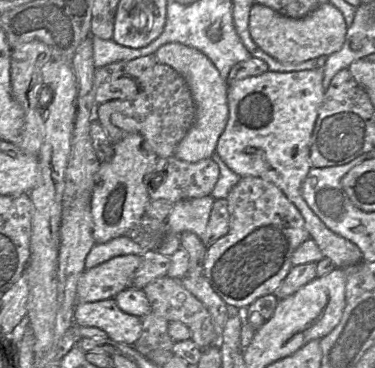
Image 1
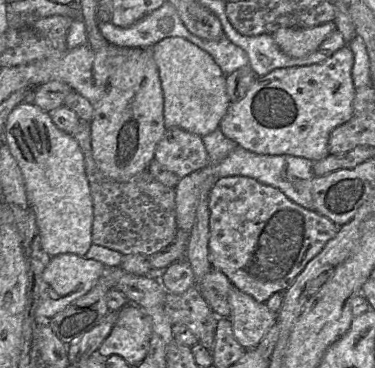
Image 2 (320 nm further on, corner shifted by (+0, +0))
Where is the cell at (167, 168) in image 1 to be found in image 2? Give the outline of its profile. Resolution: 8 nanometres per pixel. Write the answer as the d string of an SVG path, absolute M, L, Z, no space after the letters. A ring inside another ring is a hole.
M179 127L166 129L156 146L155 159L179 178L210 164L202 137Z

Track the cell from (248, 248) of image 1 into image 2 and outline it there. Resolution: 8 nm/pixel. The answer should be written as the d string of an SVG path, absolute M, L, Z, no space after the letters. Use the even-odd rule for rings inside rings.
M246 176L217 179L210 191L209 210L209 260L212 268L224 273L234 287L258 302L266 302L275 292L285 292L307 263L335 237L339 228L315 210L291 201L279 189Z

